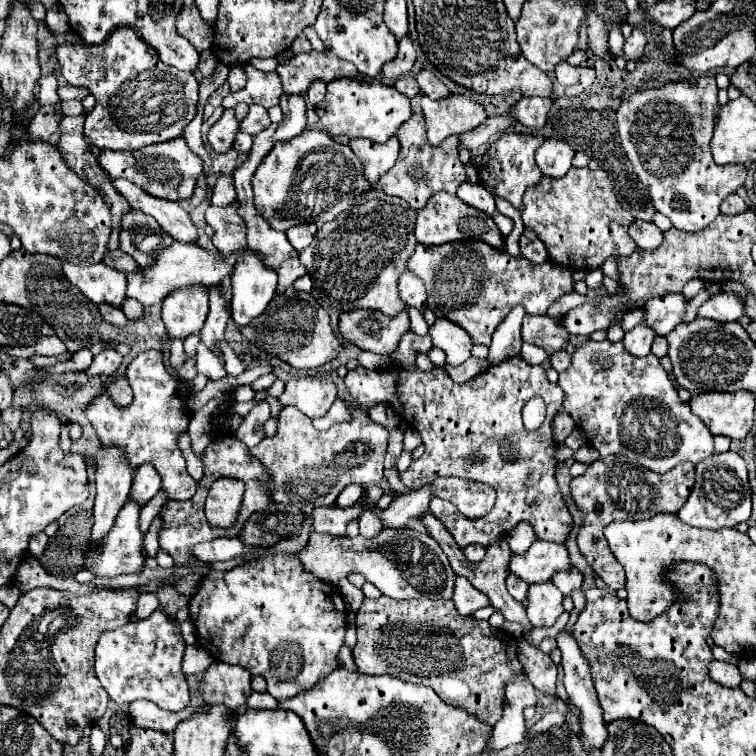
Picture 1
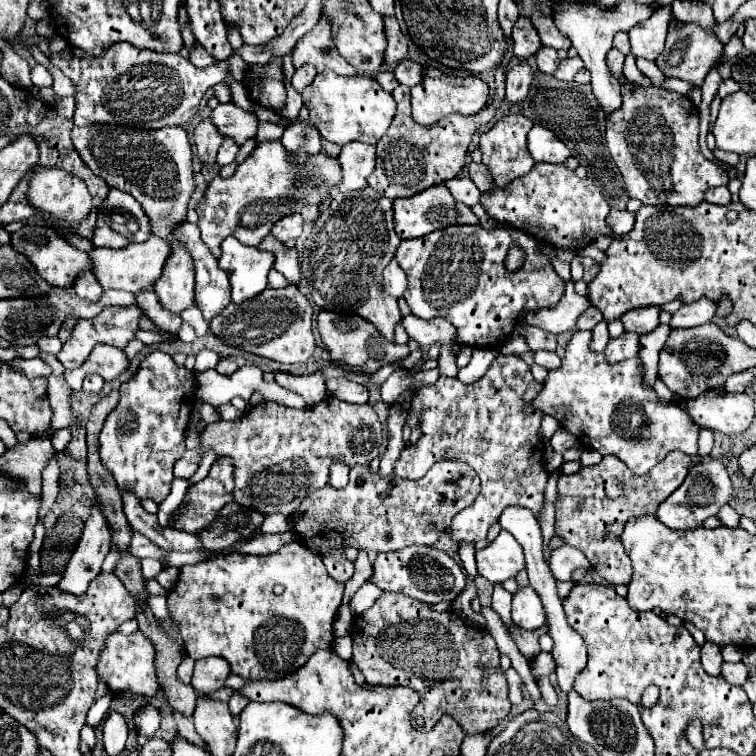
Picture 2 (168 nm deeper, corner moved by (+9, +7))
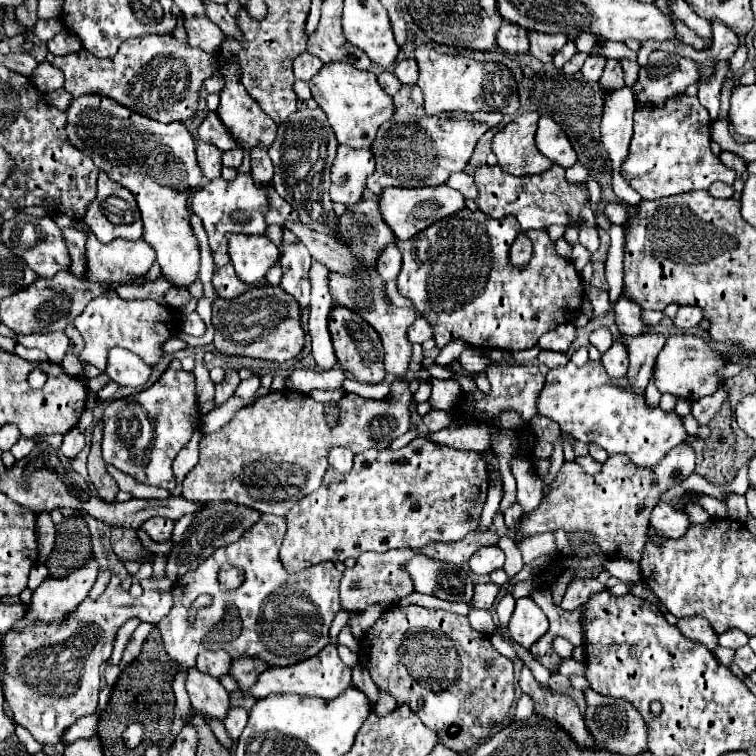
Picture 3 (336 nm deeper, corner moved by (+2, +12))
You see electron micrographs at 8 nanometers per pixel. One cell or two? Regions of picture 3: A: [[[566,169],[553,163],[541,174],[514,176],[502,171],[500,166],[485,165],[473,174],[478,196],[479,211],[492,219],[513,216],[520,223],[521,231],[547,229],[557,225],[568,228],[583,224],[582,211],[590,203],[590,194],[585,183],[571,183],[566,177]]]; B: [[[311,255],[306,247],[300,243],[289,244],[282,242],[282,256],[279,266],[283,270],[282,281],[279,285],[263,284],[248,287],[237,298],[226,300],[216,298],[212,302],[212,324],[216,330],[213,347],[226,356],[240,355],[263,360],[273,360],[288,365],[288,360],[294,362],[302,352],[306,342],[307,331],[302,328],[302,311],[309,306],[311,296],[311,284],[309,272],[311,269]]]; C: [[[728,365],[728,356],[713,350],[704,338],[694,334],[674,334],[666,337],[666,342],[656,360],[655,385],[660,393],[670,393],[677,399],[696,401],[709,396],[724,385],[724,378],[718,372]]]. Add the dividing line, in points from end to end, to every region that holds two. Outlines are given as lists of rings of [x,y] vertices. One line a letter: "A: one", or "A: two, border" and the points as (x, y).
A: one
B: two, border (278, 285), (297, 302), (301, 311)
C: one

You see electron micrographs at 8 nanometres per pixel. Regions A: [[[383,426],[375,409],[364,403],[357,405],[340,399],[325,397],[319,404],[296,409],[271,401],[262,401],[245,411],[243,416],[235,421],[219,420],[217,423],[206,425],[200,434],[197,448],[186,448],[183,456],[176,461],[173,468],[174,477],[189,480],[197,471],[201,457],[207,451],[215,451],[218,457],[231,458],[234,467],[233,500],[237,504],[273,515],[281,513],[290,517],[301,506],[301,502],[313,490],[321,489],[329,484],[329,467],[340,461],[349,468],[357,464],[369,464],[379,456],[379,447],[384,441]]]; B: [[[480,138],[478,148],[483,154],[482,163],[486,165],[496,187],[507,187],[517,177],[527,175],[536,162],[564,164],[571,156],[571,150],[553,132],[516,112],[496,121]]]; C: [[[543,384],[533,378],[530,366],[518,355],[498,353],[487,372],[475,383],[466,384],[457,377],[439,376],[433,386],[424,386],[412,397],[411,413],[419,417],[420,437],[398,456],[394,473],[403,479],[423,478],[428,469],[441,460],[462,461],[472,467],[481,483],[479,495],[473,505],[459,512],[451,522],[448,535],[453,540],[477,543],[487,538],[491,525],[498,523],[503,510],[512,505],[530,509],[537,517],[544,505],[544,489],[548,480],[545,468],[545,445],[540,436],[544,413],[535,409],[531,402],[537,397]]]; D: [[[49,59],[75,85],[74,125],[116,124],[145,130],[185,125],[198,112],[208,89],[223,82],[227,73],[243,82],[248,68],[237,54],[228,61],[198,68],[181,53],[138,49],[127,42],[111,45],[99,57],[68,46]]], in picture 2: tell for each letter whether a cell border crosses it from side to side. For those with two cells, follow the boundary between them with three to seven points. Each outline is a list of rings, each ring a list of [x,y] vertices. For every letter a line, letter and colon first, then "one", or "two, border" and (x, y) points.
A: one
B: two, border (534, 124), (526, 134), (526, 146), (530, 156), (536, 161)
C: one
D: one

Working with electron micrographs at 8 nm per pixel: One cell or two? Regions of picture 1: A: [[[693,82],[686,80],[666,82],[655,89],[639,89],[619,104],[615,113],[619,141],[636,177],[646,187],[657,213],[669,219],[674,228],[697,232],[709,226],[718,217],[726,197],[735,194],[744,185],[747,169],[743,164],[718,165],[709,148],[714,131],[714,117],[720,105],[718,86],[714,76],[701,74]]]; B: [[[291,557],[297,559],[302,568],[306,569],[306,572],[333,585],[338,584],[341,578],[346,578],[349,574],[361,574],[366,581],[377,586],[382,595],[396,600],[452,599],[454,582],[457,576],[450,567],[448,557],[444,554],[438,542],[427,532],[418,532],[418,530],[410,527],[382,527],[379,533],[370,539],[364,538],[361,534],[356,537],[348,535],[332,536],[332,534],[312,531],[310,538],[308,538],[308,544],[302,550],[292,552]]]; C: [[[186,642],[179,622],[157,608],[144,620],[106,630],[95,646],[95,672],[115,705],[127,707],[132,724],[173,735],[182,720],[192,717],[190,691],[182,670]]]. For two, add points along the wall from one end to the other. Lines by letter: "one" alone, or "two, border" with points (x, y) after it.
A: one
B: one
C: two, border (189, 705), (177, 712), (172, 712), (162, 709), (150, 699), (138, 698), (126, 706)

